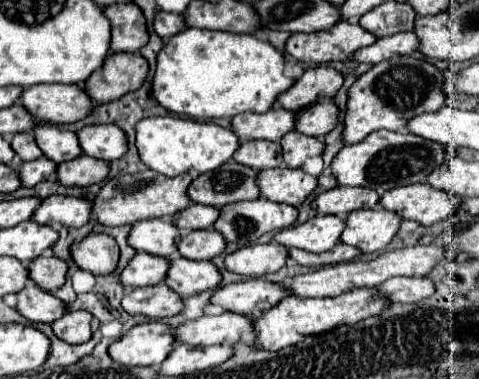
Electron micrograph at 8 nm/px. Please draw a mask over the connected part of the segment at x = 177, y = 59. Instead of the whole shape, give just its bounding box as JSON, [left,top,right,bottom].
[152,28,296,120]

